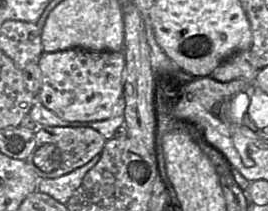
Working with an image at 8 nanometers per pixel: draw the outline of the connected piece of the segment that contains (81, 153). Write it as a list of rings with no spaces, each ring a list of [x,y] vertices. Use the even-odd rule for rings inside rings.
[[[38,125],[32,151],[26,162],[39,178],[58,178],[85,165],[101,154],[106,139],[89,127],[59,127]]]

